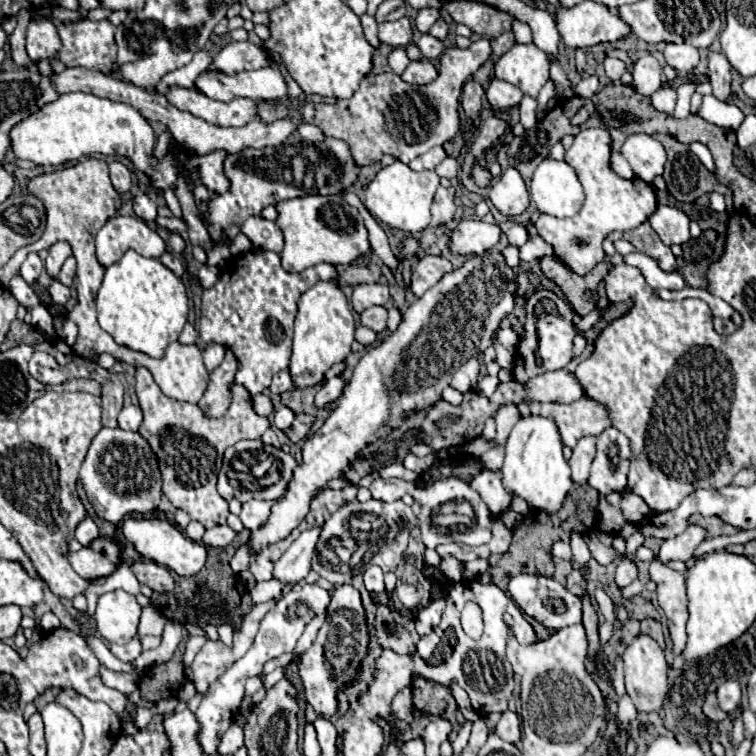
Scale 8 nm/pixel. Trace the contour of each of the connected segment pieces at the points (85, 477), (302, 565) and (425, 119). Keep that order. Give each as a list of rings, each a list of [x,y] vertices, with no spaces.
[[[103,428],[83,460],[81,482],[97,516],[109,522],[121,522],[127,514],[153,512],[161,500],[161,476],[155,454],[139,432],[121,428]]]
[[[319,526],[303,530],[275,564],[273,576],[283,580],[285,584],[303,580],[311,570],[311,556],[315,554],[315,544],[317,544],[319,534],[321,534]]]
[[[487,38],[473,42],[467,50],[447,48],[441,56],[439,78],[431,84],[417,88],[403,82],[395,72],[375,76],[369,74],[361,80],[359,90],[351,98],[337,100],[337,104],[333,106],[307,102],[301,114],[305,122],[319,126],[323,134],[347,140],[359,166],[375,162],[375,150],[377,160],[381,160],[385,154],[391,154],[397,160],[409,164],[419,154],[431,150],[433,146],[441,146],[459,132],[459,96],[463,84],[489,56],[491,42]]]

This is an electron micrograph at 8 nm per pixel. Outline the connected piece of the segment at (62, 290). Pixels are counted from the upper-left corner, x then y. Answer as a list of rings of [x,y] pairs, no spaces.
[[[53,278],[51,280],[51,284],[49,284],[49,294],[51,294],[51,298],[53,298],[53,302],[57,302],[57,304],[65,304],[67,300],[69,300],[69,296],[71,296],[71,292],[69,292],[69,288],[67,286],[63,286],[57,278]]]

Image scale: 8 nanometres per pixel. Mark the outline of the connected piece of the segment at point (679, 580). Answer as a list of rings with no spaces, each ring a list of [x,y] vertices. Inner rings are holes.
[[[655,560],[649,568],[651,578],[657,582],[657,600],[663,608],[669,624],[669,636],[673,640],[675,654],[681,654],[685,648],[685,622],[687,622],[687,588],[685,572],[677,572]]]

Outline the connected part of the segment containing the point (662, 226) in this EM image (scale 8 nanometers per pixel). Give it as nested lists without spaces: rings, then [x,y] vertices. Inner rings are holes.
[[[659,206],[655,214],[649,218],[653,230],[659,234],[661,242],[667,246],[673,244],[685,244],[691,234],[689,234],[689,218],[685,212],[671,208],[671,206]]]

